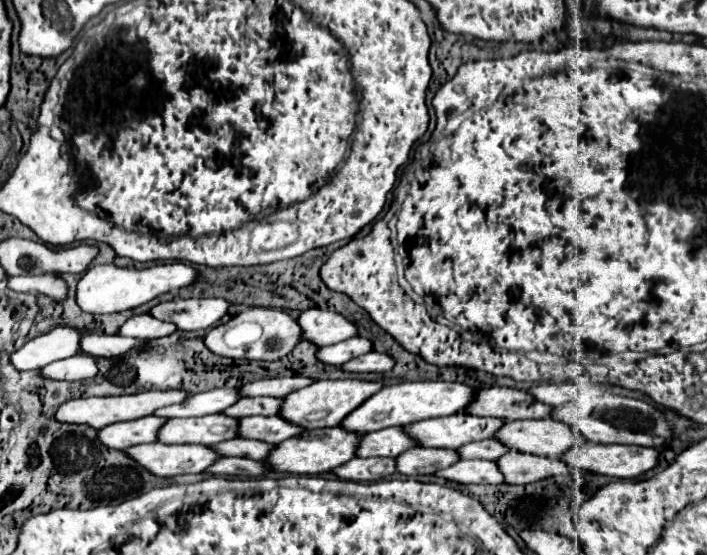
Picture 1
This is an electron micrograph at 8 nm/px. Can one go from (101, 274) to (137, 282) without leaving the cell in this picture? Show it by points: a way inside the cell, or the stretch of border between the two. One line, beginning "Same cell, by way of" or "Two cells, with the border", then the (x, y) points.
Same cell, by way of (119, 276)

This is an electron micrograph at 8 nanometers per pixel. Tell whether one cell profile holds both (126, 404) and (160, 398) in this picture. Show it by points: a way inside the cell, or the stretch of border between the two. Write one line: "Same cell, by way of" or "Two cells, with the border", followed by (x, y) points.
Same cell, by way of (143, 407)

